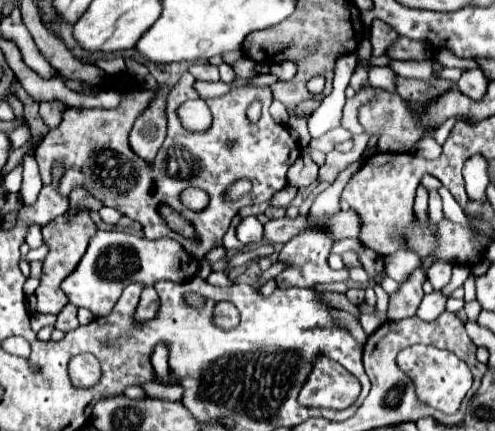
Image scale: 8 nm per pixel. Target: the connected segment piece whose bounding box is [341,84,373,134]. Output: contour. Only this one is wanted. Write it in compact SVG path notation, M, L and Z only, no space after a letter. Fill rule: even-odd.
M367 84L357 96L353 96L345 102L341 126L345 130L349 130L351 134L361 134L361 126L359 126L359 120L357 120L357 110L359 110L361 104L365 104L365 100L369 100L369 96L373 96L373 88Z

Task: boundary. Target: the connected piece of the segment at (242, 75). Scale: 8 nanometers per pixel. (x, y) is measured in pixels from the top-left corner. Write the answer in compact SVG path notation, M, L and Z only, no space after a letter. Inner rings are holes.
M241 56L235 64L233 64L233 70L235 70L235 76L237 80L253 80L257 76L255 72L255 62L247 56Z

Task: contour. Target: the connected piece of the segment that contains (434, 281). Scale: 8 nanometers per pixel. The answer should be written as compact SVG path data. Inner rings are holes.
M435 262L427 272L427 279L434 290L441 290L449 283L452 275L453 265L448 262Z

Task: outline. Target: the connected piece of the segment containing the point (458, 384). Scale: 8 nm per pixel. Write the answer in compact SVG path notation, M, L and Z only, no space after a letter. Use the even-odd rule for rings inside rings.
M409 346L397 355L397 364L413 380L416 395L423 402L427 402L429 406L433 406L441 412L453 414L453 412L457 412L461 400L465 398L467 390L471 388L471 372L469 372L467 364L463 360L459 360L455 354L451 354L447 350L439 350L439 348L431 348L431 352L435 354L435 358L431 356L431 360L425 360L417 352L417 346Z

